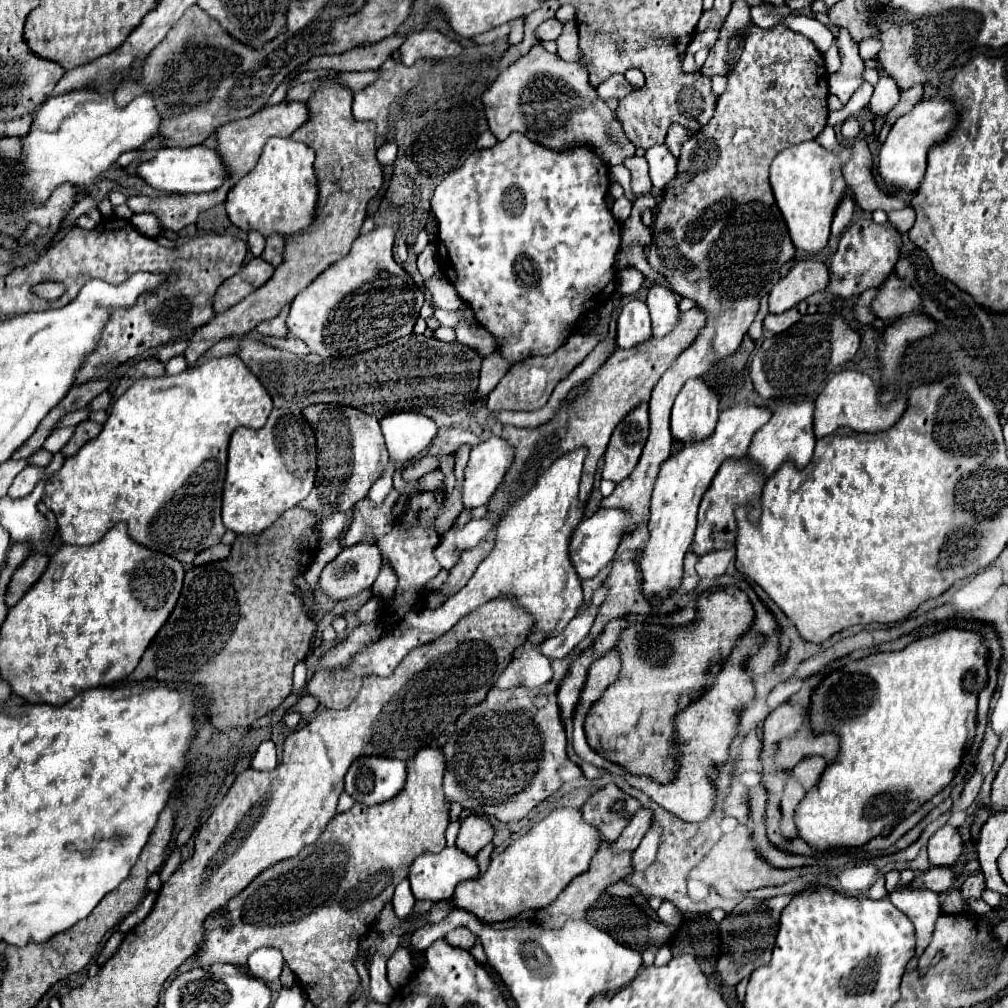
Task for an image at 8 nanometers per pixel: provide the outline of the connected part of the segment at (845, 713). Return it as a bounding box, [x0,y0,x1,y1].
[794,629,986,851]

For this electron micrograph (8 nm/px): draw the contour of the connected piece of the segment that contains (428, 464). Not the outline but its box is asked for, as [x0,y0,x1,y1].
[402,459,438,481]

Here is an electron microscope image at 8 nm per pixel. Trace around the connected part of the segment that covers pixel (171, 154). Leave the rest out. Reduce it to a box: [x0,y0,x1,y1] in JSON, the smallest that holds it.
[136,145,226,193]

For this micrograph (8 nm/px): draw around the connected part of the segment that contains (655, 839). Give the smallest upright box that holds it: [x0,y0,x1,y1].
[634,825,662,871]

